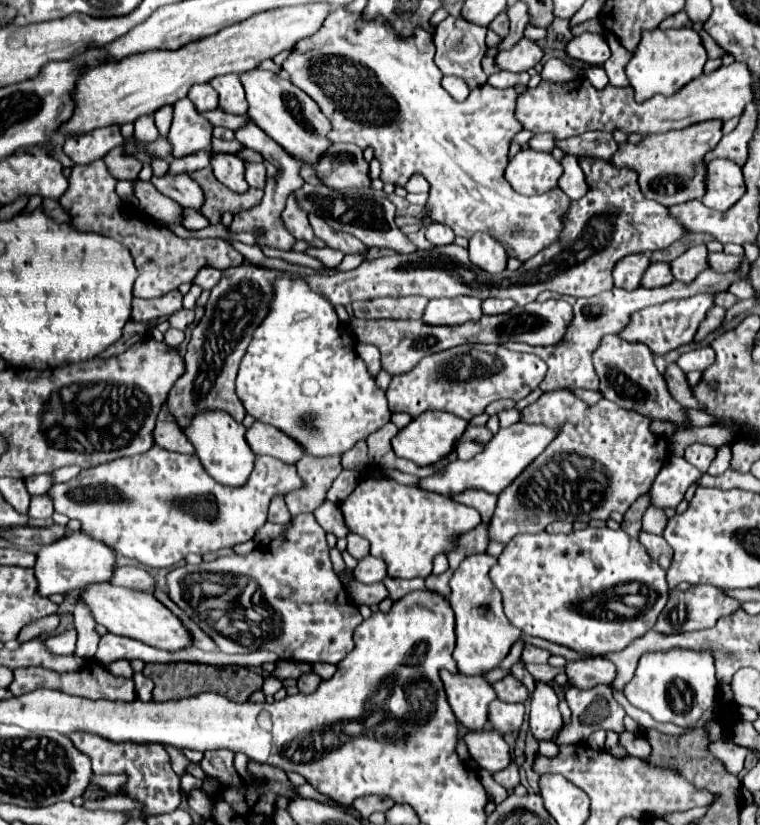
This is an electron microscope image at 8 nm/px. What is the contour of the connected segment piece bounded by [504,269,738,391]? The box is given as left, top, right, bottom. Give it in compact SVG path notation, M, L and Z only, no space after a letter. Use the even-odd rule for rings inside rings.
M706 269L698 275L698 279L694 279L692 283L682 283L682 281L672 281L666 287L658 287L658 289L644 289L638 287L636 291L628 293L622 289L610 289L604 291L602 295L594 295L594 297L580 297L574 303L574 321L568 327L568 333L564 337L564 341L560 341L558 345L554 345L552 349L548 347L532 347L526 343L504 343L510 351L526 351L526 353L534 353L538 355L542 361L546 361L548 365L548 373L546 373L546 381L540 383L542 391L554 391L554 389L564 389L564 387L582 387L582 389L592 389L592 391L600 391L598 387L598 377L594 373L592 367L592 351L598 345L598 339L602 339L602 335L614 331L622 331L622 327L626 327L626 323L630 321L630 315L634 311L640 311L642 307L650 307L650 305L658 305L658 303L668 303L674 299L686 299L692 297L696 293L706 293L706 291L726 291L730 287L730 281L736 281L738 275L736 273L716 273L712 269Z

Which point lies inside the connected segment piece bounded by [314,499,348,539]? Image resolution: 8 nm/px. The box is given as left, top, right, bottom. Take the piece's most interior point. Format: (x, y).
(329, 516)

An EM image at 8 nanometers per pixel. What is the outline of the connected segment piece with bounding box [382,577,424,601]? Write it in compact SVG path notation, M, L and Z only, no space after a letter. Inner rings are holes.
M386 577L382 581L390 593L390 599L396 601L400 597L404 597L406 593L410 591L416 591L416 589L424 589L424 579L394 579L394 577Z

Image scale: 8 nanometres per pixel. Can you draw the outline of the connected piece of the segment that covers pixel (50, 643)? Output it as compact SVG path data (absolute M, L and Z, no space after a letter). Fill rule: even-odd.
M70 627L70 629L66 629L66 631L58 633L58 635L50 635L46 639L46 647L56 655L74 655L76 637L78 637L76 629Z

